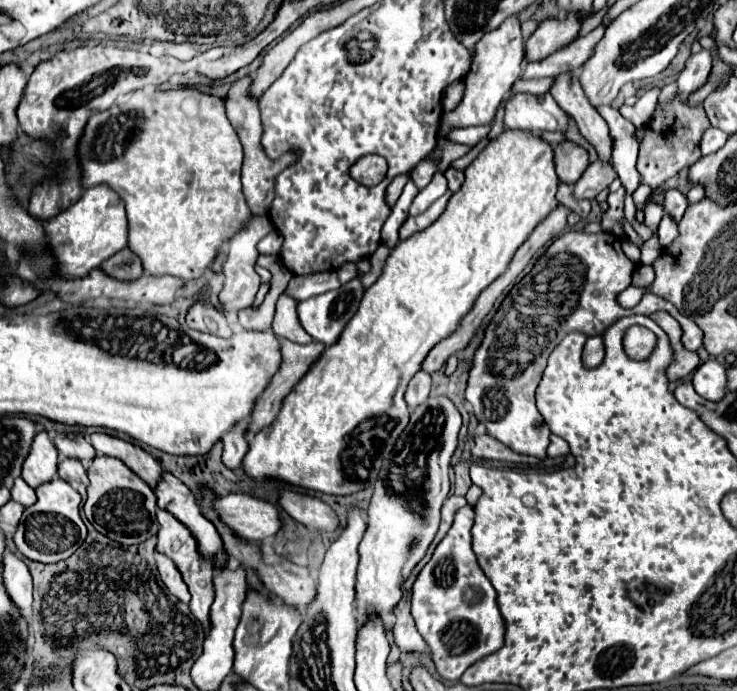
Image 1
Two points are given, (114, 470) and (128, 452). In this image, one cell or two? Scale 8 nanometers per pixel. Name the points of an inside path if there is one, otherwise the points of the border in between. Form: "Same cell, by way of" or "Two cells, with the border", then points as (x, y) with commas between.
Two cells, with the border (98, 455), (115, 457), (116, 459), (123, 461), (138, 477), (140, 477), (142, 481), (145, 481), (145, 484), (148, 484), (153, 490), (155, 490)

